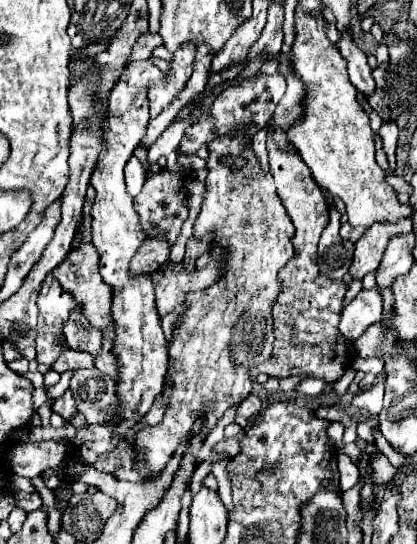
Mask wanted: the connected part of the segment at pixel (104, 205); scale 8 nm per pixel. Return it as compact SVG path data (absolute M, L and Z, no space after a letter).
M149 60L131 62L109 96L109 132L105 134L105 152L99 154L97 166L91 174L91 186L97 196L91 206L91 236L93 244L101 254L99 274L113 288L111 314L115 320L115 344L111 348L117 358L117 386L115 392L121 400L121 422L133 420L135 424L149 412L155 396L163 390L163 380L167 374L167 342L161 330L161 318L155 306L153 282L149 276L131 276L129 262L133 254L145 240L143 228L139 224L139 214L133 208L133 198L125 190L123 168L133 156L133 150L145 136L149 122L149 100L147 84L151 80L161 80L163 72Z

